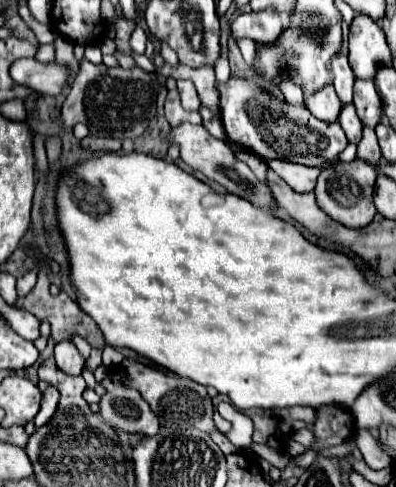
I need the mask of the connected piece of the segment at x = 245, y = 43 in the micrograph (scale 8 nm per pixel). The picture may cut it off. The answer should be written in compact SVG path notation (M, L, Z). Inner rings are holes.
M243 39L243 41L239 41L237 45L239 45L241 53L243 53L245 63L253 69L253 67L255 67L255 59L257 59L257 43L253 43L251 39Z

